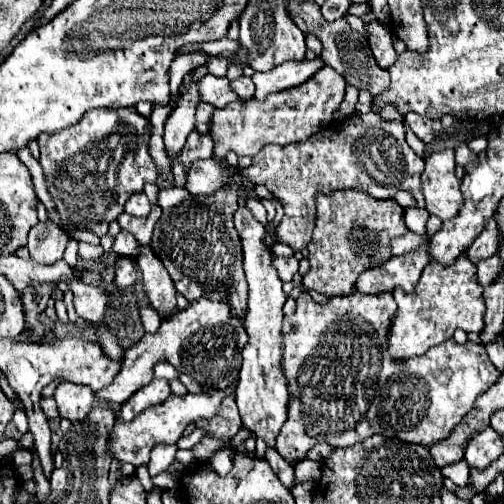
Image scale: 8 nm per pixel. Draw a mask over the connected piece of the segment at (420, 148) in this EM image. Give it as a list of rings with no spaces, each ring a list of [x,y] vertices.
[[[410,130],[406,131],[405,139],[412,150],[421,158],[425,158],[425,144]]]

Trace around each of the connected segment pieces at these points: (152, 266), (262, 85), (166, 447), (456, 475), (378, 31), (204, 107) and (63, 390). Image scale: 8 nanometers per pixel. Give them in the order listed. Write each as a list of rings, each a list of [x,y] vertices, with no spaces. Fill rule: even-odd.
[[[140,246],[140,254],[136,256],[138,268],[142,270],[144,289],[148,295],[152,308],[158,310],[160,318],[168,314],[168,310],[176,308],[176,288],[172,278],[160,258],[152,252],[152,246]]]
[[[320,58],[316,60],[302,60],[302,62],[284,62],[268,72],[256,72],[252,76],[256,84],[256,100],[264,100],[272,92],[282,92],[294,86],[304,84],[318,68],[322,68],[324,62]]]
[[[158,444],[158,446],[154,446],[152,452],[150,452],[150,462],[148,462],[150,476],[166,472],[170,468],[170,464],[174,462],[176,450],[178,448],[174,444]]]
[[[460,460],[460,462],[456,462],[456,464],[448,464],[448,466],[444,466],[442,468],[442,474],[446,476],[446,478],[450,478],[456,486],[466,486],[468,484],[468,478],[470,478],[470,466],[464,462],[464,460]]]
[[[378,20],[366,22],[364,28],[368,32],[368,44],[378,66],[388,68],[396,60],[396,50],[392,46],[392,32]]]
[[[200,102],[198,110],[196,110],[196,130],[200,130],[200,134],[210,132],[210,122],[212,122],[214,112],[216,112],[214,106],[210,106],[206,102]]]
[[[60,382],[54,392],[54,400],[58,404],[58,412],[68,420],[84,420],[92,410],[94,392],[88,386]]]

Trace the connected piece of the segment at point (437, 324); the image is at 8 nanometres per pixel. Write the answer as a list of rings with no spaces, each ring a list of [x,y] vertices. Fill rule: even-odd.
[[[460,254],[460,258],[456,258],[448,270],[444,270],[444,266],[436,266],[436,262],[430,262],[412,294],[404,294],[402,290],[394,290],[392,294],[398,310],[388,336],[388,352],[396,360],[424,354],[428,348],[450,340],[458,328],[464,332],[484,330],[486,306],[482,298],[482,286],[476,278],[476,266],[466,258],[466,254]]]

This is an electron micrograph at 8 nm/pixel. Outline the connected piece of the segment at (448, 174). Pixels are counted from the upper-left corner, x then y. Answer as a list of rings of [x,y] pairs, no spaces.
[[[440,150],[426,156],[426,168],[422,172],[422,194],[426,198],[426,210],[440,220],[456,218],[462,206],[460,182],[454,174],[454,150]]]

